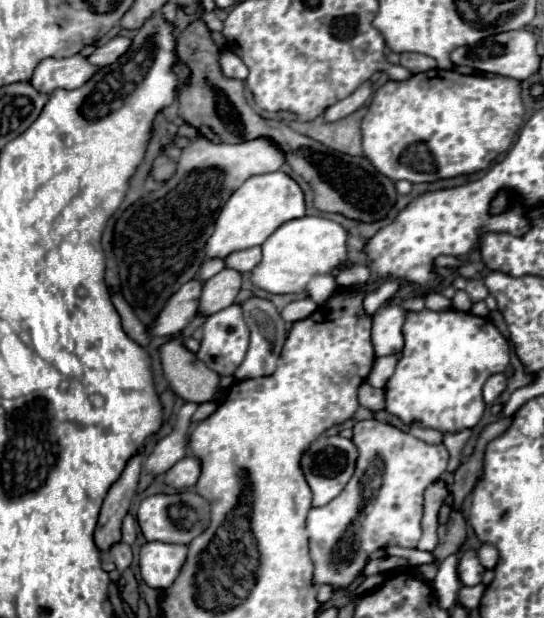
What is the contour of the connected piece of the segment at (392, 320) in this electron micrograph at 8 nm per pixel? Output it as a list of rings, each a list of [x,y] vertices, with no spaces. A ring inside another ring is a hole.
[[[394,303],[382,305],[372,315],[372,347],[376,357],[394,355],[402,351],[404,317],[406,317],[406,309]]]

